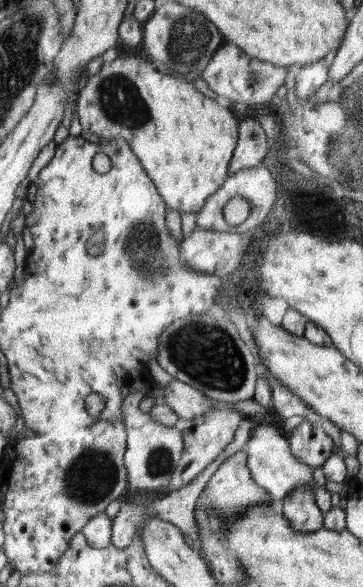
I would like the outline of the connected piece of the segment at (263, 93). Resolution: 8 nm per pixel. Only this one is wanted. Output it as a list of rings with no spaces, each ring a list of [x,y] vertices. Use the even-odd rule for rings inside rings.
[[[227,44],[213,53],[209,64],[199,74],[215,94],[226,97],[232,103],[255,105],[271,102],[282,91],[289,70],[291,68],[287,66],[279,68],[271,62],[263,62],[245,54],[233,44]]]

